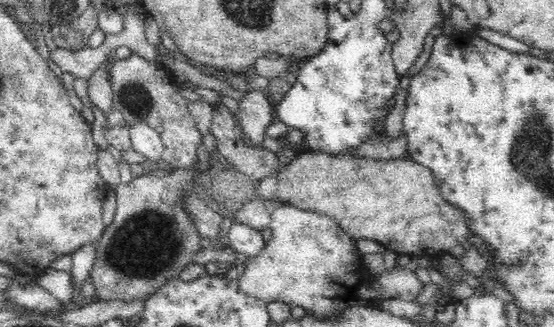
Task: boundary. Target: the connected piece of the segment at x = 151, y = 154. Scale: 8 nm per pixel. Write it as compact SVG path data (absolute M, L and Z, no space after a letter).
M139 121L130 128L132 148L143 155L146 161L157 162L164 155L164 143L157 130L145 121Z

